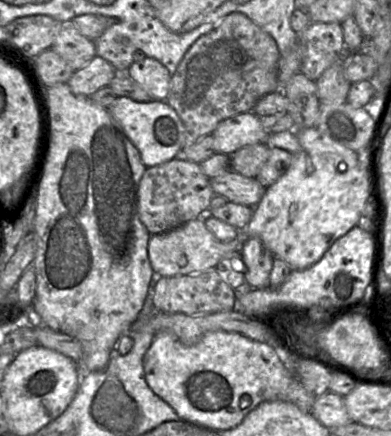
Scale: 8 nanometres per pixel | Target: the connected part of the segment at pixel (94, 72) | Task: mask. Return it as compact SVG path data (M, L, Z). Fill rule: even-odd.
M96 55L88 64L75 71L67 84L74 94L90 97L98 89L109 86L117 73L108 61Z

